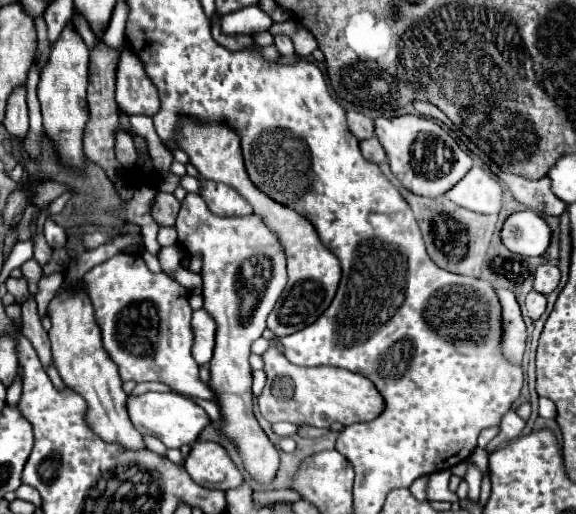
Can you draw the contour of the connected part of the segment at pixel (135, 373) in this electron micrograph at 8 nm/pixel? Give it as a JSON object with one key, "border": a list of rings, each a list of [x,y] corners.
{"border":[[[115,254],[107,262],[91,268],[85,276],[85,292],[89,294],[93,306],[95,306],[95,316],[101,326],[103,334],[103,346],[113,358],[113,362],[119,366],[121,378],[135,380],[135,382],[163,382],[167,384],[173,392],[185,394],[185,396],[195,396],[203,400],[215,400],[207,398],[209,396],[209,386],[201,382],[199,378],[199,366],[193,360],[189,352],[189,344],[193,340],[191,332],[191,306],[189,306],[189,290],[171,280],[167,274],[159,272],[153,274],[149,272],[147,264],[143,262],[141,256],[137,254]]]}

